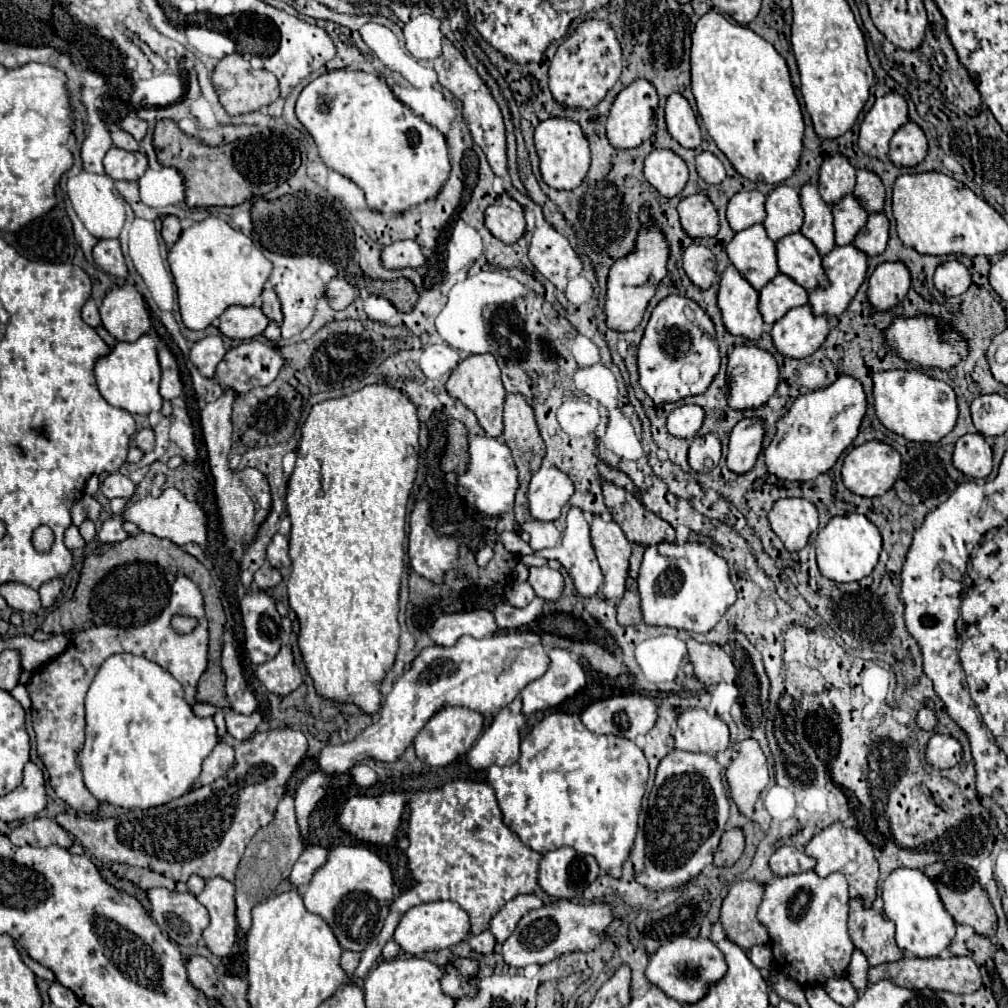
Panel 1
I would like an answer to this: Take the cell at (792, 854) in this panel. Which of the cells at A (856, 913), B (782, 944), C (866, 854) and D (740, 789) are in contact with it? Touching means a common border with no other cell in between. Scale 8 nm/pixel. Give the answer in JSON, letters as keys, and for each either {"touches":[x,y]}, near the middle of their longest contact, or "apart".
{"A":"apart","B":{"touches":[794,873]},"C":{"touches":[813,857]},"D":"apart"}

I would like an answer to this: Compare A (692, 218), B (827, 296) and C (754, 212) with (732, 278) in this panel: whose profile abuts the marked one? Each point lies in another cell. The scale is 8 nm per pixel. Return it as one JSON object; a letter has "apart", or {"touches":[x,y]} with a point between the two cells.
{"A":"apart","B":"apart","C":"apart"}

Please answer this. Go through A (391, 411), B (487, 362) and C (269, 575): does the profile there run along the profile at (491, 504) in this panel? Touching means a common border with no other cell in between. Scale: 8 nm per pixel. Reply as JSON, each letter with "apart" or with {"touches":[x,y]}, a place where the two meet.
{"A":"apart","B":{"touches":[493,436]},"C":"apart"}

